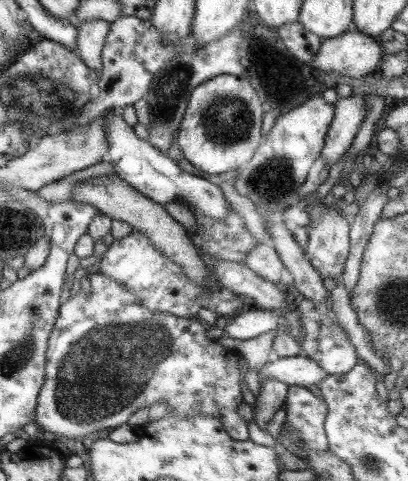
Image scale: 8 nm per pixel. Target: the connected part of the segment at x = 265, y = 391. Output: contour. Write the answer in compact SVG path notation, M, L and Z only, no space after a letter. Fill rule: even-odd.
M262 380L258 397L255 398L254 422L260 430L266 431L266 426L272 414L282 406L287 392L287 385L278 380Z

